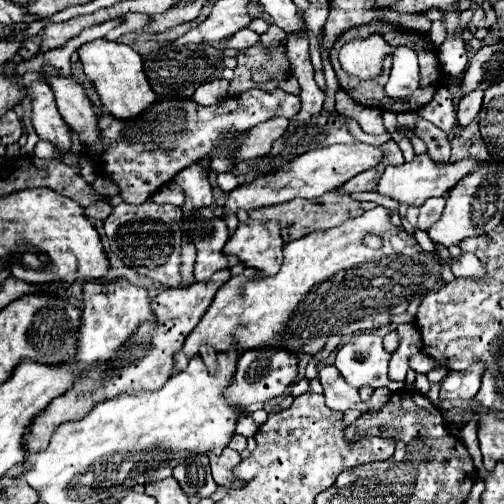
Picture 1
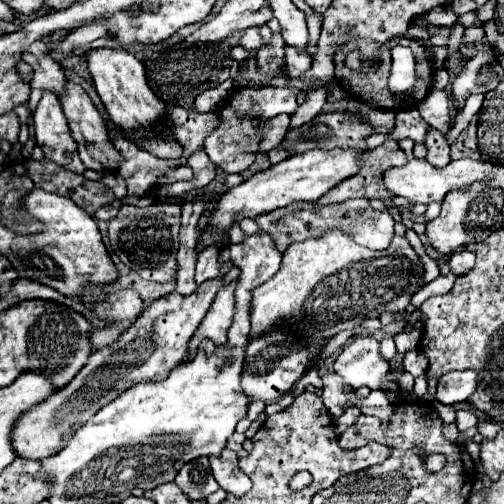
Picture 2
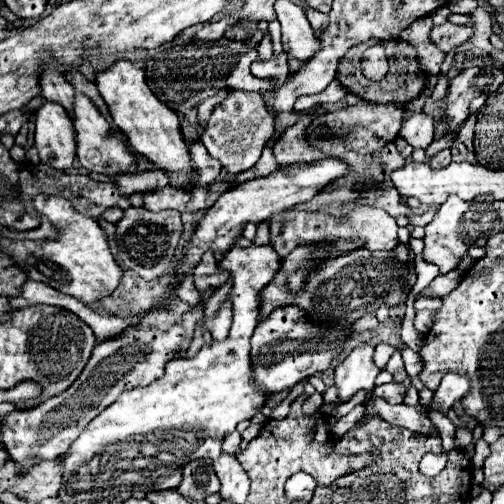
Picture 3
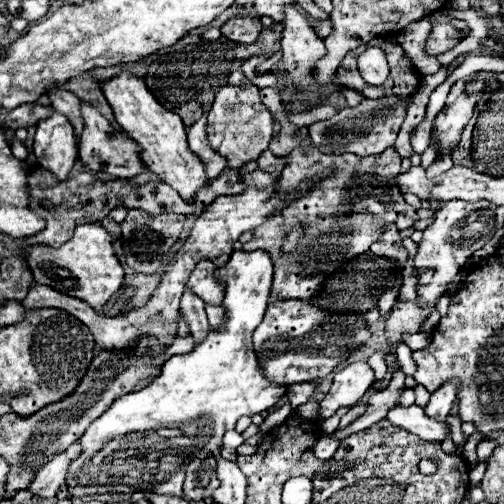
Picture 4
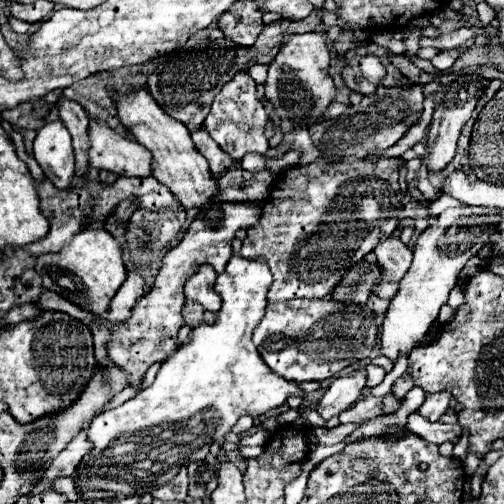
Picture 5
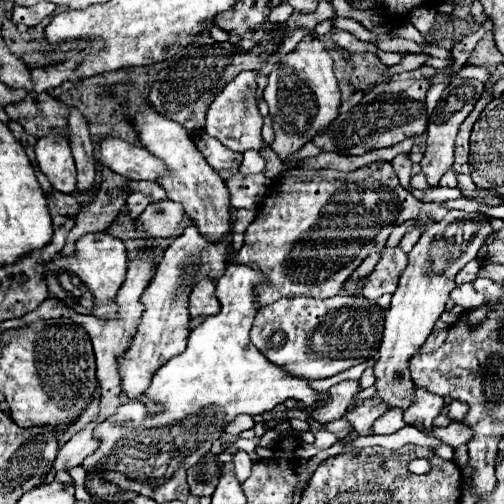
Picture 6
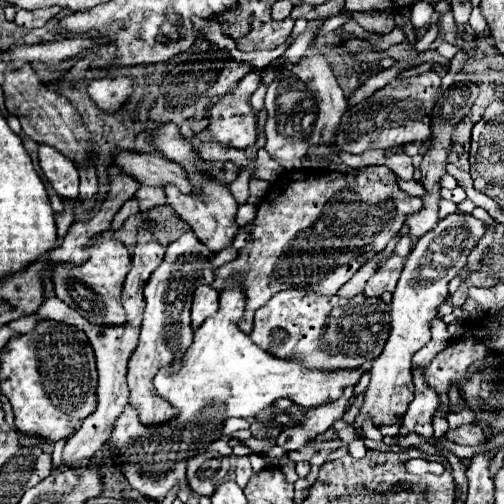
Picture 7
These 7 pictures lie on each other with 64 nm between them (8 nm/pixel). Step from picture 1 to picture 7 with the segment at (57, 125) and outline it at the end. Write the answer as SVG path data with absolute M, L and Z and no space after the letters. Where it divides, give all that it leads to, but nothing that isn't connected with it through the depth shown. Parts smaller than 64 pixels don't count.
M48 144L38 146L40 168L58 196L74 200L78 196L78 170L74 162Z

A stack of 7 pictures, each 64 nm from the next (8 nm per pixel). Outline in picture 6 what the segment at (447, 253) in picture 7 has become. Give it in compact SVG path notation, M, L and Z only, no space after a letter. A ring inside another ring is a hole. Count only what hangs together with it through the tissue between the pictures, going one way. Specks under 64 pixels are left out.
M450 210L446 218L438 224L430 224L420 240L414 244L414 248L408 254L408 268L402 272L398 290L392 296L392 304L386 312L386 324L384 324L384 336L380 342L380 358L374 366L376 374L376 388L378 398L388 402L390 406L408 408L410 394L415 390L410 371L409 359L420 350L420 346L426 342L428 334L432 332L436 320L444 312L446 300L450 296L450 290L456 286L454 278L456 274L472 260L476 258L480 246L486 242L488 234L492 232L492 226L486 218L466 220L462 214L456 216L456 210ZM391 370L400 370L396 376L391 376Z

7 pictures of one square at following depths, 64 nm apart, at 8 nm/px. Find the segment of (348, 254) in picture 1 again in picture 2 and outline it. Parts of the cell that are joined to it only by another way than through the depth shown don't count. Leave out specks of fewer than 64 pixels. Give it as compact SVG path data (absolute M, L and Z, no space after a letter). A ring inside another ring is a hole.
M340 228L328 230L320 238L294 242L284 252L278 274L252 290L252 330L248 338L258 338L280 324L288 324L296 344L320 346L342 330L354 330L368 318L380 318L382 312L404 312L410 298L424 286L422 274L420 256L406 236L394 234L392 244L380 252L358 246L352 234ZM236 280L230 282L228 286L220 288L220 292L216 294L206 318L202 320L202 324L196 328L194 336L190 338L190 344L188 344L188 354L190 356L196 356L198 352L198 344L208 338L212 340L216 346L222 346L226 344L226 334L228 334L228 328L232 326L232 320L234 320L234 288L236 288Z

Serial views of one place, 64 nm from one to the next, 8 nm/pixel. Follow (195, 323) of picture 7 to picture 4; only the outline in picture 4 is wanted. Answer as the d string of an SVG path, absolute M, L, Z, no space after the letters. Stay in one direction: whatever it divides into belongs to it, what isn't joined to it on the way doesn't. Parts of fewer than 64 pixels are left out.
M202 258L196 268L190 274L188 286L196 296L200 296L204 302L220 304L224 298L224 284L216 278L216 266L212 260Z

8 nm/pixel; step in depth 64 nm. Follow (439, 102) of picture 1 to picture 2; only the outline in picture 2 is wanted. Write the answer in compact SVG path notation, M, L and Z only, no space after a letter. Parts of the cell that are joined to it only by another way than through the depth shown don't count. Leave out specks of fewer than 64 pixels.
M434 88L428 100L424 100L424 104L418 104L418 112L430 126L440 126L444 134L452 126L452 102L450 94L444 90Z

